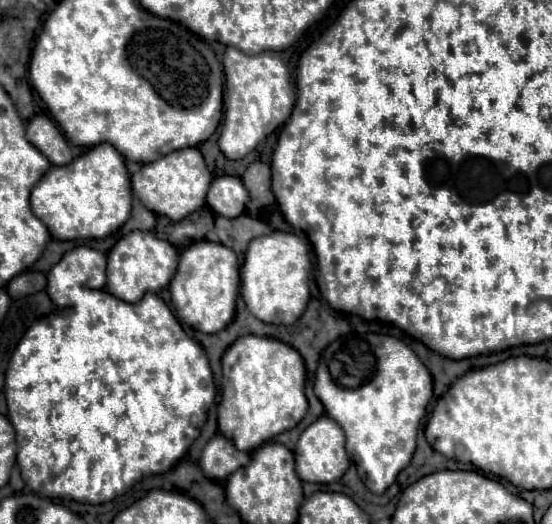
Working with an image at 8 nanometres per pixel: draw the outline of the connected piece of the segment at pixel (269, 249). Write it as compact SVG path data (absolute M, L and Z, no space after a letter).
M272 231L270 235L262 235L250 241L246 259L242 265L242 299L248 307L248 311L264 321L274 325L292 325L306 309L310 300L309 273L310 257L308 257L308 243L296 233L284 233L284 231Z

